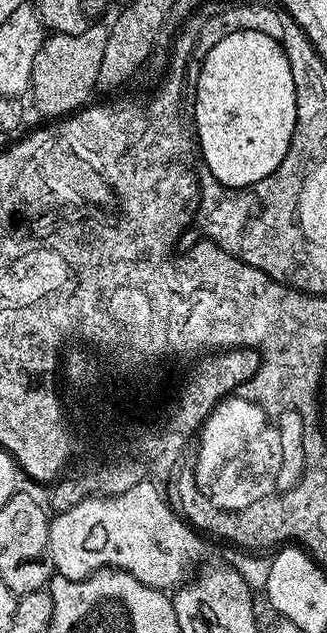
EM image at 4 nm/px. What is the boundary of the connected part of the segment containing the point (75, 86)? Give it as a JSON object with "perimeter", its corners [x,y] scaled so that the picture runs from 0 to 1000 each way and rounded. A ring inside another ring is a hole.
{"perimeter":[[[275,36],[266,49],[242,55],[162,52],[141,57],[119,87],[107,87],[107,106],[95,106],[95,155],[138,179],[165,179],[183,188],[275,164],[284,141],[300,139],[303,100],[315,100],[315,79],[327,74],[333,39]]]}

